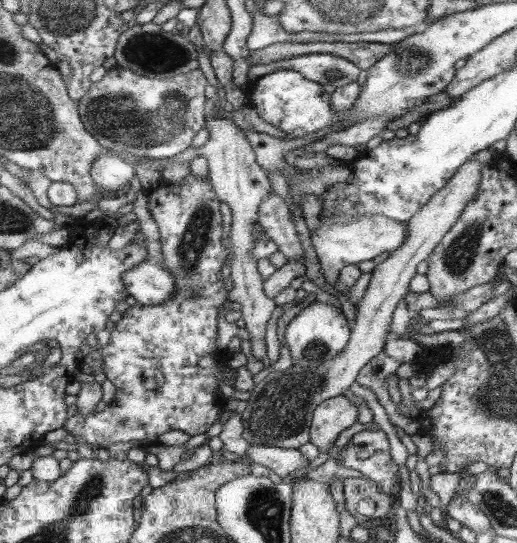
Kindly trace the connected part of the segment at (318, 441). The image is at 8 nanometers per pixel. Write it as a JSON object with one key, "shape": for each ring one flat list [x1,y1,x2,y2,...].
{"shape":[[344,395,328,398,315,408,309,442,315,444,318,450,328,452,330,458,336,458,340,455,338,448,334,446,338,434,355,422,358,422,358,408,353,399]]}

